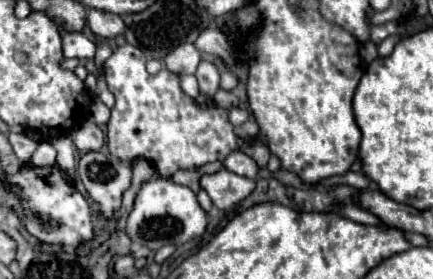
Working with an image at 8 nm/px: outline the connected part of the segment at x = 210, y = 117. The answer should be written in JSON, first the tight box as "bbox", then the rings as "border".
{"bbox":[104,44,270,178],"border":[[[124,44],[112,52],[112,56],[104,62],[104,78],[108,84],[108,90],[116,96],[116,106],[112,108],[112,116],[108,120],[108,148],[110,154],[116,156],[118,160],[130,164],[134,158],[144,158],[152,160],[154,168],[162,178],[170,178],[178,170],[198,170],[200,166],[214,162],[214,160],[224,160],[232,150],[242,150],[250,158],[256,160],[260,168],[268,164],[270,152],[266,146],[252,144],[248,140],[238,140],[232,132],[232,124],[228,122],[228,110],[218,108],[214,104],[198,104],[194,98],[186,96],[180,88],[180,80],[176,74],[168,70],[160,70],[156,76],[150,76],[146,70],[146,56],[142,54],[140,48],[132,44]]]}

